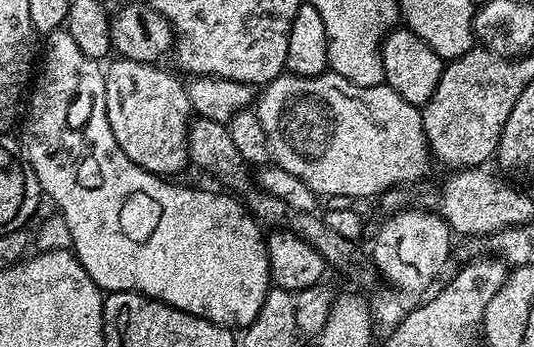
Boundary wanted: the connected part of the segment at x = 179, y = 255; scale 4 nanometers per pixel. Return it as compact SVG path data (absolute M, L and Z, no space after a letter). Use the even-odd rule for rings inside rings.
M64 28L53 30L51 34L47 35L43 39L42 50L42 61L39 63L34 85L26 98L26 113L23 115L22 125L19 127L19 130L21 130L20 134L18 133L18 141L28 165L32 167L34 176L38 180L41 191L46 195L47 201L49 198L50 201L56 202L55 209L66 220L66 228L70 228L70 236L72 237L70 249L82 264L82 268L86 268L86 272L94 279L101 291L135 290L138 294L144 294L148 298L165 302L182 312L190 312L194 316L205 318L219 326L248 327L260 315L262 304L273 285L270 264L268 263L268 244L261 223L248 213L248 207L243 201L235 202L232 199L235 197L231 193L220 192L224 194L215 194L212 190L195 190L192 186L179 186L176 180L169 180L167 177L152 174L148 170L143 170L138 164L134 164L134 160L130 160L126 156L126 152L122 152L122 148L118 148L118 140L114 140L114 132L110 132L110 120L106 120L105 71L102 69L101 63L97 59L84 55L78 49L78 43L69 36L67 29Z

